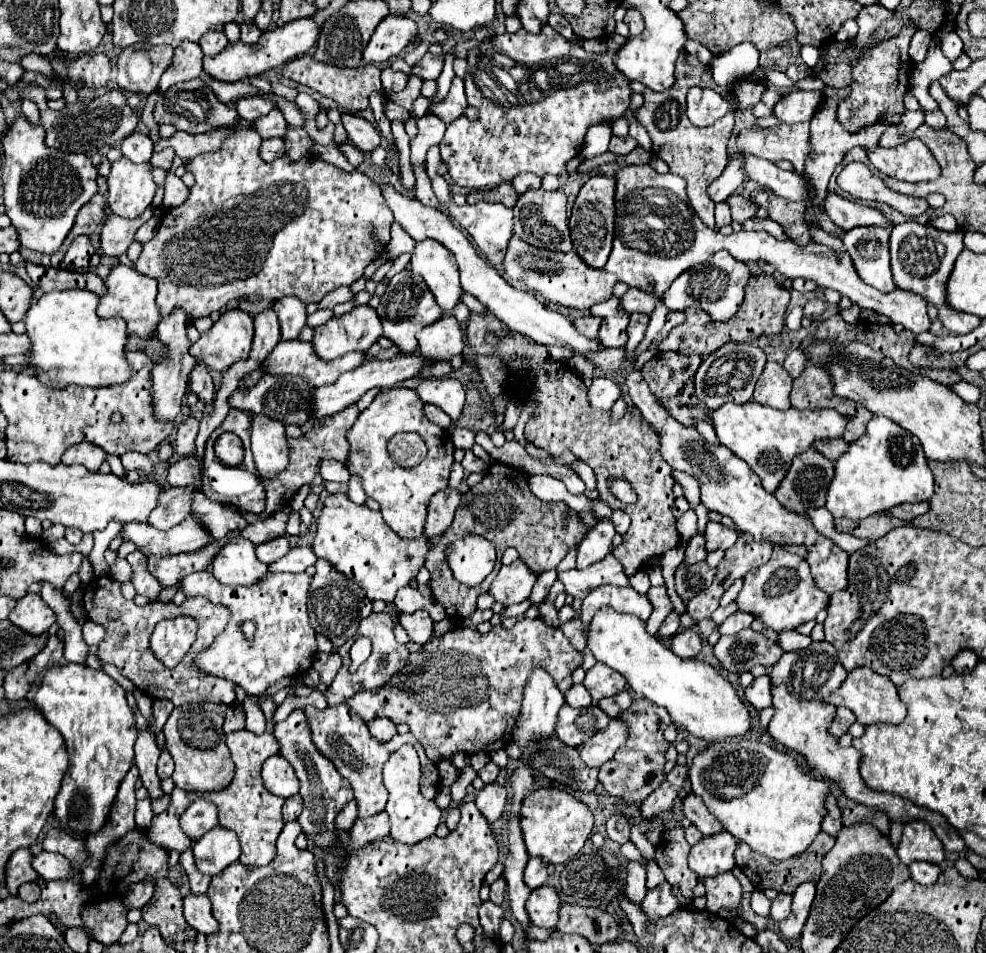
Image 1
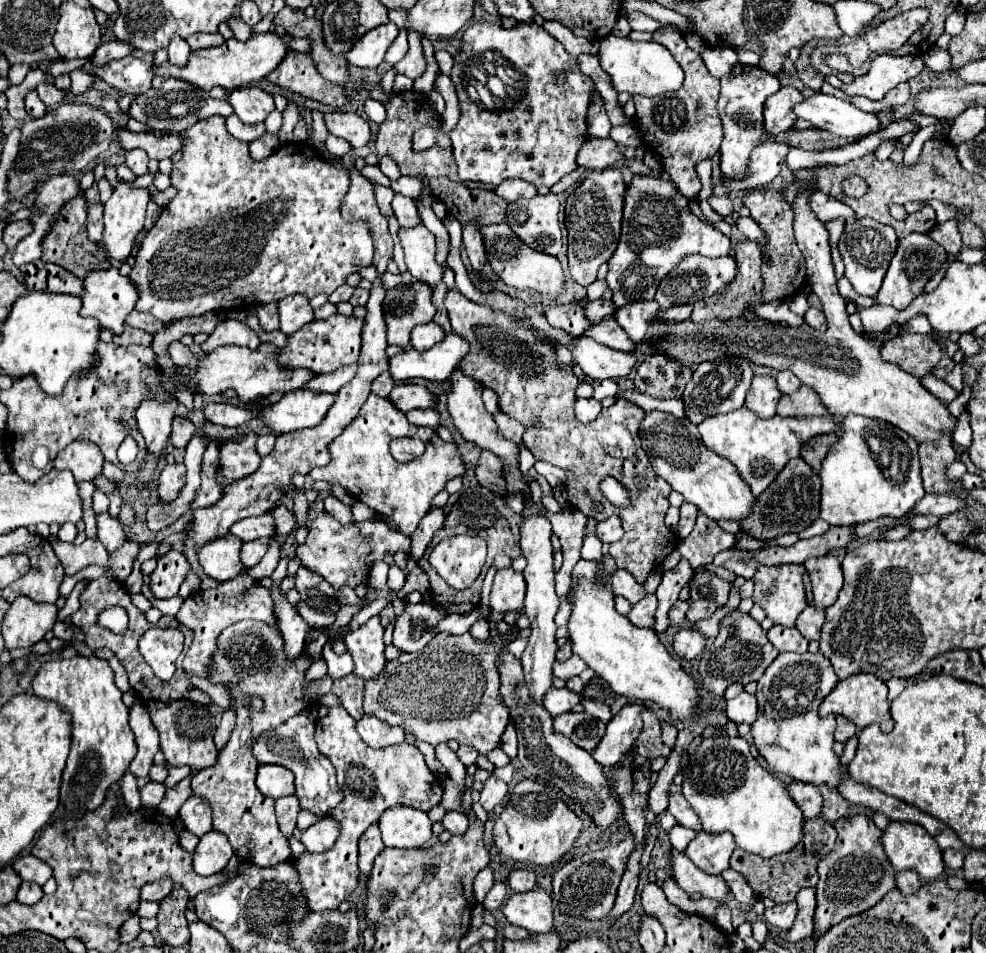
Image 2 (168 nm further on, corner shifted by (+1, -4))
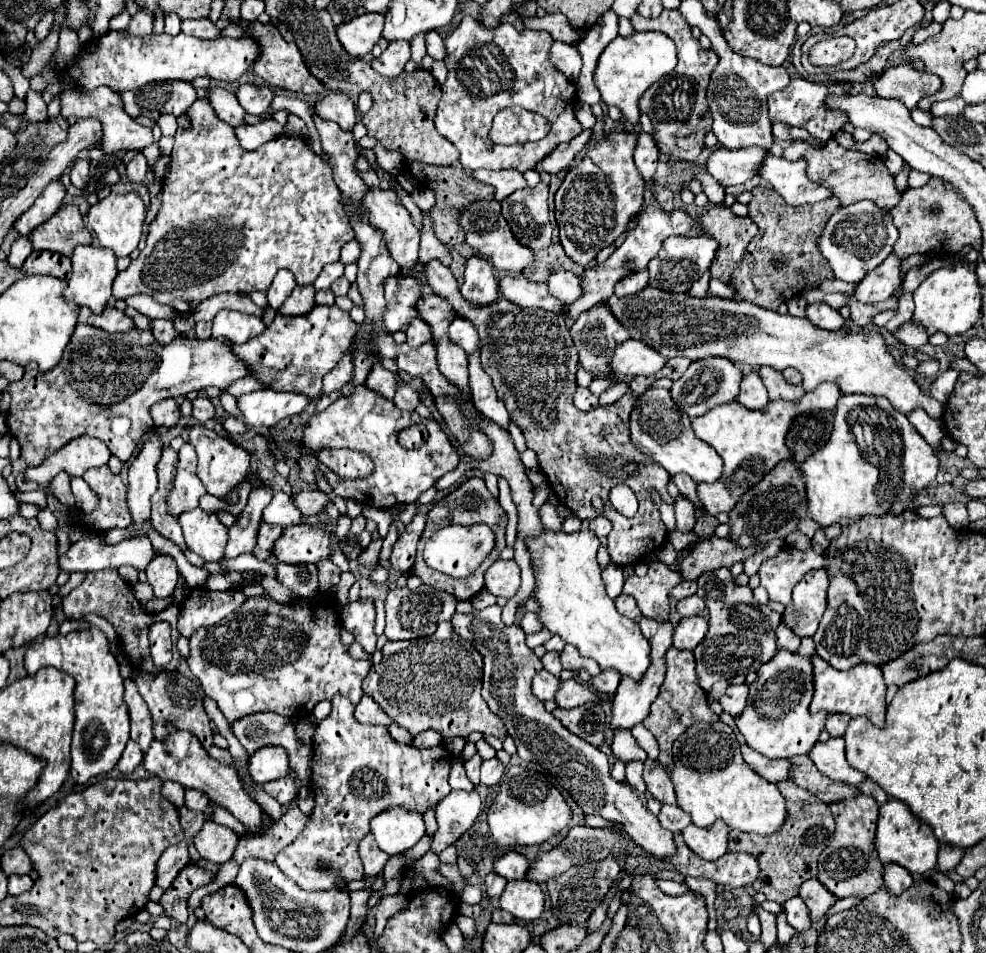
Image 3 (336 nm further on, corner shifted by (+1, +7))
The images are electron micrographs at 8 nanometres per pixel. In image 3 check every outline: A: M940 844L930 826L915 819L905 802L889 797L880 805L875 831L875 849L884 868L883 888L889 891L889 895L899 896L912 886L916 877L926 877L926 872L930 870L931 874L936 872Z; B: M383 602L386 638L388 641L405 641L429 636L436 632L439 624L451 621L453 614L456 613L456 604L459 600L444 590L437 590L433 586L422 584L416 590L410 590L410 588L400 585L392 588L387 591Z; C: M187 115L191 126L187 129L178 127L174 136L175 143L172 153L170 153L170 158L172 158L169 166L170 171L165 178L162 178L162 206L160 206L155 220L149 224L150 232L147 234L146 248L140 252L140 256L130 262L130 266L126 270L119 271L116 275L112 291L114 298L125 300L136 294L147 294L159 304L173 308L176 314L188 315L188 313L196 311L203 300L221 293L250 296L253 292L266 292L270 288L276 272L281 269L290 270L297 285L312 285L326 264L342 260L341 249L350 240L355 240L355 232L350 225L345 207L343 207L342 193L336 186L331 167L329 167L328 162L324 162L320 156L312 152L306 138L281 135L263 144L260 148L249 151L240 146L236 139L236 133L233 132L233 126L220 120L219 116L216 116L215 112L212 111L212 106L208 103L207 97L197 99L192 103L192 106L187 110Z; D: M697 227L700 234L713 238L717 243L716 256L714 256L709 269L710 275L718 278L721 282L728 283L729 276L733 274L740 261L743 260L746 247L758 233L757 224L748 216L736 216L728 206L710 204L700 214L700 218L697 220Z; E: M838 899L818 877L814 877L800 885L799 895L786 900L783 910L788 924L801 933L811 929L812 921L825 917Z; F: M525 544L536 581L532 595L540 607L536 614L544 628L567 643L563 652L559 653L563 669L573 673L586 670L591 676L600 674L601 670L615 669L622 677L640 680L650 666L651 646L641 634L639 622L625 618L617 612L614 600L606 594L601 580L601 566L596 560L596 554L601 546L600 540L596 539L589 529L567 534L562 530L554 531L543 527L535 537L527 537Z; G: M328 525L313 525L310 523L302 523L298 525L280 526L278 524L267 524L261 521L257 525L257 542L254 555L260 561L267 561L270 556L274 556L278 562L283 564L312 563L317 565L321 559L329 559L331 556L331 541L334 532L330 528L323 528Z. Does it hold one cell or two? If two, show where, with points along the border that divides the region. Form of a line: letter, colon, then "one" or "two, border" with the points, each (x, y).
A: two, border (883, 865), (890, 862), (897, 863), (916, 876)
B: one
C: one
D: one
E: two, border (799, 894), (806, 907), (812, 920)
F: two, border (567, 644), (572, 644), (583, 655), (592, 659), (601, 669)
G: two, border (283, 527), (273, 542), (271, 554)

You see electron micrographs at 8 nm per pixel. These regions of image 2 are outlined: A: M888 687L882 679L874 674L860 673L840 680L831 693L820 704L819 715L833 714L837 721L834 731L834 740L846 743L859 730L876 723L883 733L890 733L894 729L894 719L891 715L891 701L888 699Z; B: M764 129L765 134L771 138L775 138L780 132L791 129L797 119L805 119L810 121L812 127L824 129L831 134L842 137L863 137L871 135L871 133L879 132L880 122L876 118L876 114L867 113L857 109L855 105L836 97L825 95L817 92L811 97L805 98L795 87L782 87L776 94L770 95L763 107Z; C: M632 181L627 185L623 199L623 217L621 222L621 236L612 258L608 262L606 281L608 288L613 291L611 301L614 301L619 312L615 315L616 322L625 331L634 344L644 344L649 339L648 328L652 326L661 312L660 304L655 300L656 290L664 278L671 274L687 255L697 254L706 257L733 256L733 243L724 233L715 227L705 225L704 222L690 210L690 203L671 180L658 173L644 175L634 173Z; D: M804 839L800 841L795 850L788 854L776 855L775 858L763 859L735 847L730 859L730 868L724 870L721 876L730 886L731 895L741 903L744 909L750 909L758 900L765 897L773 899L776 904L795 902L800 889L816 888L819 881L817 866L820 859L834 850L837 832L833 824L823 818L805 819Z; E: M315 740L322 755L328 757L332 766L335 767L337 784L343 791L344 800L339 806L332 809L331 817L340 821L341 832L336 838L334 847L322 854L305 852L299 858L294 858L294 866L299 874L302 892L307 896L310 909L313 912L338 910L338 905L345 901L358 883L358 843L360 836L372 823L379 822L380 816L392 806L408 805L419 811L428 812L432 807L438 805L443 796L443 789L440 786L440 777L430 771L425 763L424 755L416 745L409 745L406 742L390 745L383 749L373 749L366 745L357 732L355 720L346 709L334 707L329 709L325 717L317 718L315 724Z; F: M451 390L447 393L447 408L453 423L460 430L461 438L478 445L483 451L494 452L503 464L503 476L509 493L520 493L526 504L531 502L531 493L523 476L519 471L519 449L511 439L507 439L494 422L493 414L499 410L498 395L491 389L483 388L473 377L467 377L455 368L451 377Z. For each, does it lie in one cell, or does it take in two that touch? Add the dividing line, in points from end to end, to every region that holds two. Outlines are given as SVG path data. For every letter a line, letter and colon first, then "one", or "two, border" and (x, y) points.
A: two, border (835, 716), (837, 714), (845, 716), (859, 729)
B: two, border (805, 98), (792, 108), (792, 112), (797, 118)
C: two, border (654, 300), (628, 302), (619, 307)
D: two, border (730, 868), (737, 870), (745, 878), (748, 886), (757, 898)
E: one
F: two, border (483, 388), (480, 394), (482, 404), (492, 414)

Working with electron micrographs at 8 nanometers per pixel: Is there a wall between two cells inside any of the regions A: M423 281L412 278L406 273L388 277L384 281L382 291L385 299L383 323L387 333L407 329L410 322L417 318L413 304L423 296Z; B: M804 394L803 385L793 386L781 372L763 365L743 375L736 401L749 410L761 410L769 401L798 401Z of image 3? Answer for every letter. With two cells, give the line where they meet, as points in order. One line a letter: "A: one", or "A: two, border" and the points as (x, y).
A: one
B: two, border (756, 369), (756, 373), (767, 391), (769, 400)

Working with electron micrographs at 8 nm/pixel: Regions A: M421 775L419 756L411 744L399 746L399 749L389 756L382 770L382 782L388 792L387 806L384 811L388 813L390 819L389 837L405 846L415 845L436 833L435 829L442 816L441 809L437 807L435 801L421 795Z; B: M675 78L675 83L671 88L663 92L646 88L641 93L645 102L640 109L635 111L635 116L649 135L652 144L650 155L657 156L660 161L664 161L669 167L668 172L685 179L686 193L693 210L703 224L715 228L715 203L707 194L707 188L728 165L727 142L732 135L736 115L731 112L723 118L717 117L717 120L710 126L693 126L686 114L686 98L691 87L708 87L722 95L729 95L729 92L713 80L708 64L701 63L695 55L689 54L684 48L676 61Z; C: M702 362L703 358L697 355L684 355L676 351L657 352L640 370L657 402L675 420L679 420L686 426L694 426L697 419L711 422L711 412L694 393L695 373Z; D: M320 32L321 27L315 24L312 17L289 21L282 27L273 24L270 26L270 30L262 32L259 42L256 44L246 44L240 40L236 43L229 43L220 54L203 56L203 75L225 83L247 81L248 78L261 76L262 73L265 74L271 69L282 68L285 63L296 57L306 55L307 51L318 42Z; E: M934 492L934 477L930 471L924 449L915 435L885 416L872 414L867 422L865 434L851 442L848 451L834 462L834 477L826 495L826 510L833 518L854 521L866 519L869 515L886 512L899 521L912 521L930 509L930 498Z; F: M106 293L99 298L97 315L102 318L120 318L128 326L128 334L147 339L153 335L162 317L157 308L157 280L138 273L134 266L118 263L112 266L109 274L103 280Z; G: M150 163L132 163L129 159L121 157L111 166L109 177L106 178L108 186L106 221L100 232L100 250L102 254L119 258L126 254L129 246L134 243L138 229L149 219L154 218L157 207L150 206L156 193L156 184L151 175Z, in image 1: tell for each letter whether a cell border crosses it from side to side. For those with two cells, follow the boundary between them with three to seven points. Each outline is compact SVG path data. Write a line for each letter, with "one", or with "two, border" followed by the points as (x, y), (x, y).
A: one
B: one
C: one
D: one
E: two, border (929, 501), (902, 502), (892, 506), (886, 512)
F: one
G: two, border (150, 206), (135, 218), (125, 218), (108, 211)

